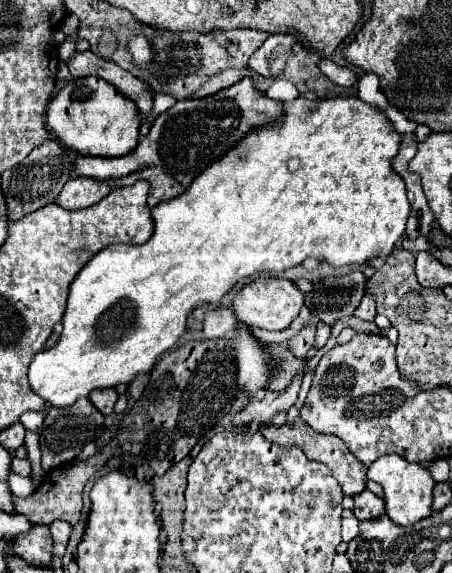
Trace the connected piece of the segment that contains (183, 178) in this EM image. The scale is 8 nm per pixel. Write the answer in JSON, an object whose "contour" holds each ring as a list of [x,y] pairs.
{"contour":[[[244,77],[236,85],[210,95],[210,99],[184,99],[174,103],[168,111],[160,113],[152,123],[152,129],[146,137],[140,139],[138,147],[122,157],[114,159],[94,159],[94,157],[78,157],[74,171],[76,175],[94,177],[94,179],[120,179],[130,175],[142,167],[162,167],[168,169],[178,183],[188,187],[202,169],[214,159],[220,159],[222,153],[234,147],[234,141],[242,139],[250,129],[268,123],[270,119],[278,119],[282,115],[282,103],[268,99],[264,93],[256,91],[252,79]]]}

